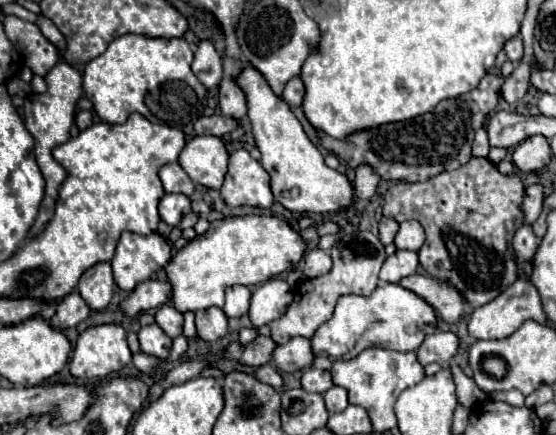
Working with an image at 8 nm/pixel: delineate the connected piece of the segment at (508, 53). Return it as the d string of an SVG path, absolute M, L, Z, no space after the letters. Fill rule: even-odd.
M520 37L510 39L510 43L504 45L504 49L500 51L500 55L498 55L498 59L496 59L496 69L500 69L504 61L518 63L518 61L522 59L522 53L524 53L524 51L522 51L522 39L520 39Z

